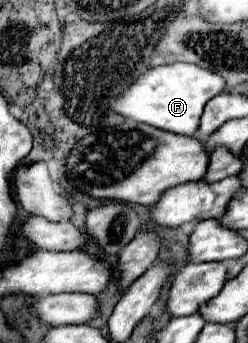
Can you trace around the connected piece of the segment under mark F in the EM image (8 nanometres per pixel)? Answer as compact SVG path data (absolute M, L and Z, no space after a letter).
M174 62L168 66L150 68L140 80L136 80L130 88L126 88L110 106L114 112L126 116L128 120L144 122L160 130L194 136L200 124L202 108L206 102L224 92L225 81L220 74L200 68L196 64Z

